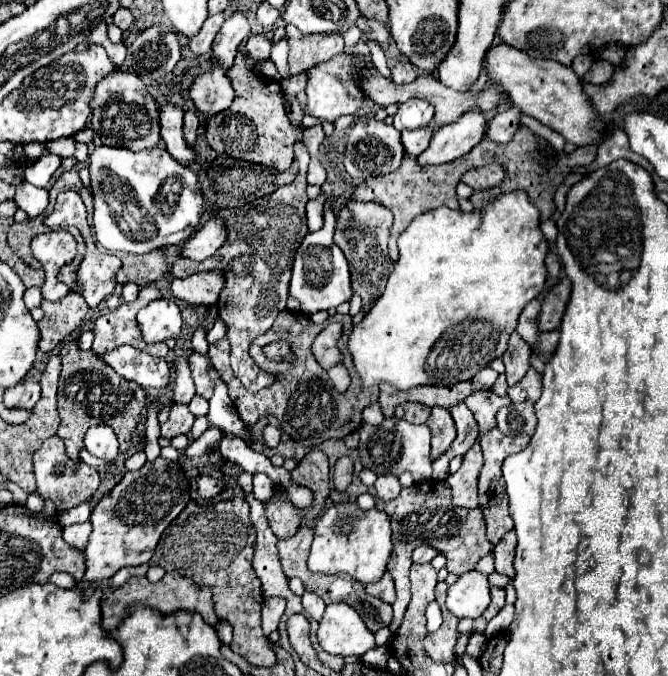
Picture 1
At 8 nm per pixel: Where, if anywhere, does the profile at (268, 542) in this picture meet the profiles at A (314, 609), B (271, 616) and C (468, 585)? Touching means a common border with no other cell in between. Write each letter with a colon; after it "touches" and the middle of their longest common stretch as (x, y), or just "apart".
A: touches (302, 604)
B: touches (284, 610)
C: apart

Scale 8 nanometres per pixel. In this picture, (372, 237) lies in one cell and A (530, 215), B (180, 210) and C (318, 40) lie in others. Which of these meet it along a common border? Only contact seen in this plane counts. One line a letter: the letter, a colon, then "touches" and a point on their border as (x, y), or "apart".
A: touches (379, 297)
B: apart
C: apart

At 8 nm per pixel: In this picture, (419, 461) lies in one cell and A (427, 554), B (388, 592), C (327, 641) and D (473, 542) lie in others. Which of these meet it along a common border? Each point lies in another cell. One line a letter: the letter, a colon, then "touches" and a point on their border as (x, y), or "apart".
A: apart
B: apart
C: apart
D: touches (423, 481)

